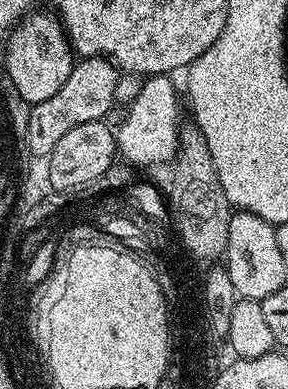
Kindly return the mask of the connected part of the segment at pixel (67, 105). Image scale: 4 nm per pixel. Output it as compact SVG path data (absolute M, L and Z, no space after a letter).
M107 57L81 58L68 75L68 79L64 79L64 87L60 87L60 91L56 91L56 95L52 95L52 99L44 99L44 103L35 105L30 110L26 141L27 147L31 149L32 157L34 159L39 159L39 157L42 157L42 159L49 158L51 151L56 147L56 143L60 139L64 139L64 135L68 135L68 131L72 131L72 127L80 127L80 123L103 120L107 116L105 113L110 108L115 108L114 96L116 95L116 85L119 76L119 70L114 62Z

